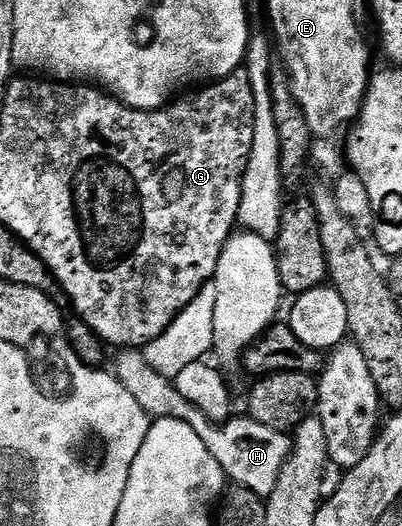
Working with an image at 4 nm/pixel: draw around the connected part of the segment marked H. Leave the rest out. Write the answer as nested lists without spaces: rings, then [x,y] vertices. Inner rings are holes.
[[[122,350],[117,356],[118,361],[115,362],[114,368],[112,367],[113,375],[118,377],[124,390],[128,390],[128,394],[132,394],[136,402],[140,402],[147,416],[154,420],[172,418],[192,426],[200,442],[208,446],[208,454],[212,454],[212,458],[216,458],[216,462],[220,462],[220,466],[226,471],[227,481],[233,482],[237,487],[252,490],[252,494],[257,496],[270,497],[272,490],[276,490],[282,465],[290,456],[292,440],[287,433],[268,430],[268,426],[260,426],[260,422],[249,418],[231,418],[217,424],[209,420],[203,412],[196,410],[196,406],[192,406],[192,402],[188,402],[184,394],[180,394],[171,377],[162,376],[152,366],[148,366],[141,351]]]

